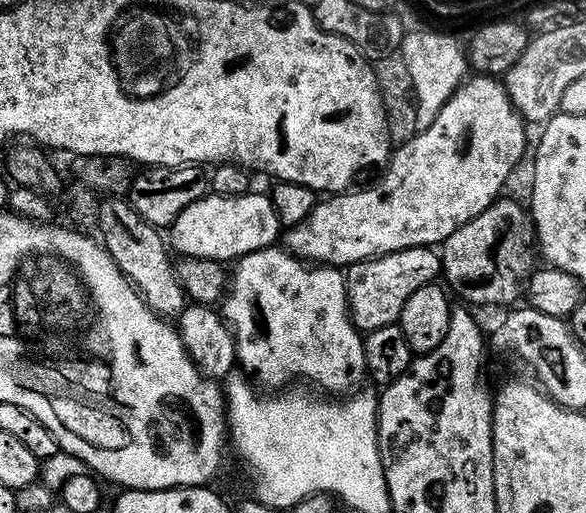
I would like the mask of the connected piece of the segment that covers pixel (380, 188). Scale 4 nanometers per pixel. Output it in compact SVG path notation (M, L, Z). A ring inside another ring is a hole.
M477 74L474 75L475 78L470 77L462 86L460 86L456 93L454 93L453 98L449 101L451 103L451 110L449 110L449 112L446 112L446 110L442 109L443 113L445 113L445 122L443 122L443 120L438 120L436 119L436 121L434 122L434 124L430 127L428 127L425 131L422 131L419 135L415 136L415 138L413 138L413 140L411 140L410 142L404 142L400 145L398 151L397 149L394 151L394 154L390 157L390 162L388 164L388 166L386 167L386 170L384 171L384 178L382 180L381 183L378 184L378 186L375 186L369 190L365 190L363 192L359 192L357 194L353 194L354 192L346 192L342 195L334 195L333 197L324 199L323 201L320 201L317 205L317 207L315 207L314 211L312 212L312 214L310 215L310 217L303 221L302 224L300 224L299 226L294 227L293 229L288 229L286 231L285 234L285 241L287 240L287 244L285 244L286 249L288 250L288 253L292 254L293 257L299 258L302 261L307 261L311 264L314 265L324 265L330 268L348 268L351 266L356 266L357 264L361 263L361 262L368 262L368 261L372 261L374 258L380 258L383 255L391 255L394 254L395 252L399 252L399 251L405 251L405 250L410 250L413 247L430 247L430 248L435 248L441 245L444 245L444 243L455 234L455 232L457 232L459 230L460 227L466 226L467 223L470 223L471 220L473 219L477 219L480 215L483 214L483 212L485 212L487 210L487 208L491 207L494 205L494 203L496 201L498 201L500 199L500 196L502 194L500 194L505 186L508 184L513 172L516 170L517 166L522 162L524 156L525 156L525 152L527 150L527 132L525 129L527 129L527 124L524 120L524 118L518 113L518 111L514 108L513 106L513 102L510 100L510 96L509 94L506 92L504 85L496 78L496 77L492 77L492 76L488 76L485 74ZM467 100L469 100L469 112L471 112L471 122L469 122L469 124L467 124L467 130L465 130L465 128L463 128L463 130L461 130L461 126L459 126L459 122L457 122L457 124L455 124L455 130L449 130L449 134L445 134L445 130L443 130L443 126L445 126L445 124L447 124L447 122L453 122L453 116L455 116L455 118L457 118L457 120L459 120L459 118L461 118L461 106L463 106L463 102L467 102ZM453 142L464 142L464 148L455 148L455 146L457 146L457 144L453 144Z

